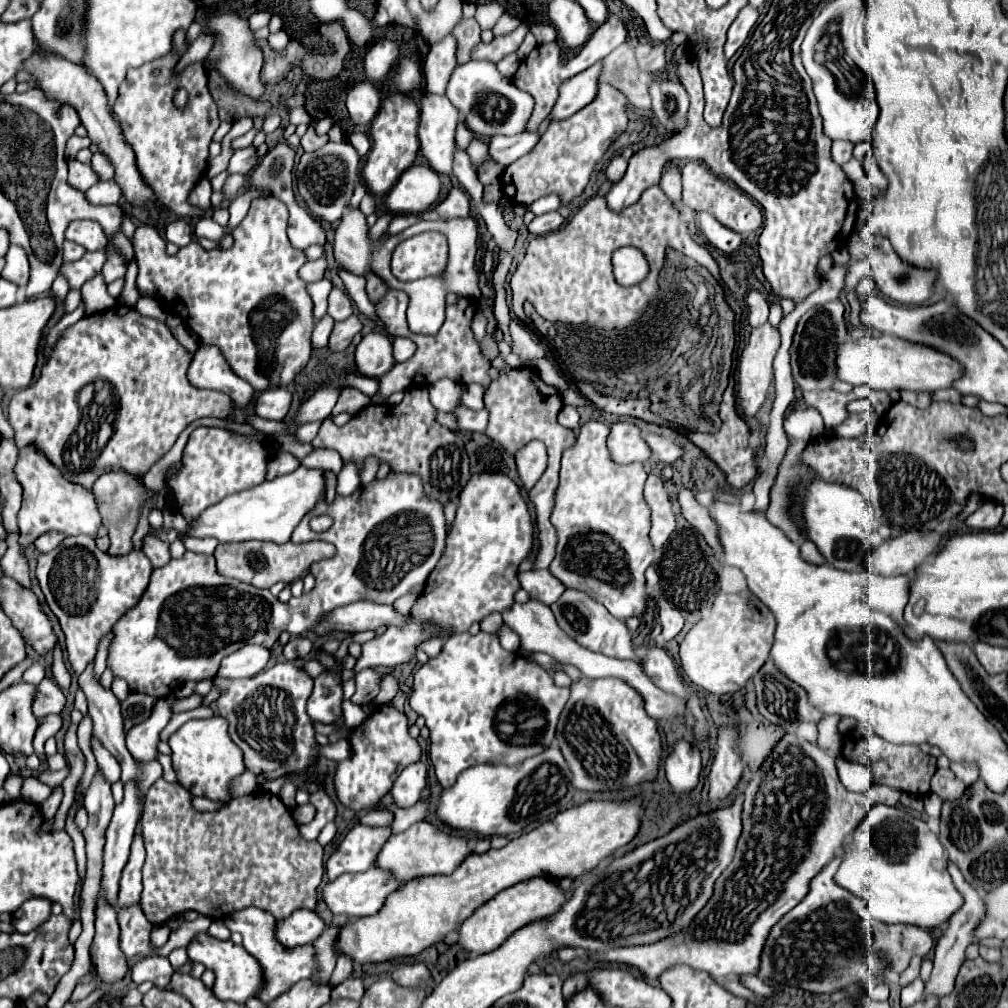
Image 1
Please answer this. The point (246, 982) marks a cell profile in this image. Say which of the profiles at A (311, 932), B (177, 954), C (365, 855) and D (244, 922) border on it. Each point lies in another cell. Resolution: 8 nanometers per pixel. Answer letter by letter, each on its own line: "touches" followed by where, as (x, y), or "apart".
A: apart
B: touches (187, 953)
C: apart
D: touches (258, 963)

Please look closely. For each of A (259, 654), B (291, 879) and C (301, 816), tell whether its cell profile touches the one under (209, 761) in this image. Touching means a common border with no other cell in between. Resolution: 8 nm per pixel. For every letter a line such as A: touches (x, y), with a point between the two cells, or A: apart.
A: apart
B: touches (185, 788)
C: apart

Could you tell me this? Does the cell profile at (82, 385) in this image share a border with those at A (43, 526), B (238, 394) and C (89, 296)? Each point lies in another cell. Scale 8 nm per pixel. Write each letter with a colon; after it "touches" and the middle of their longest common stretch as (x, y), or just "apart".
A: touches (55, 466)
B: touches (205, 388)
C: touches (102, 311)

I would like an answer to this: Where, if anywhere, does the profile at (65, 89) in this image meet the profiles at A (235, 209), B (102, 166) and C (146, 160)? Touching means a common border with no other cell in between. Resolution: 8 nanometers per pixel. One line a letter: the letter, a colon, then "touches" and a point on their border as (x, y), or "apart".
A: apart
B: touches (109, 161)
C: touches (135, 161)

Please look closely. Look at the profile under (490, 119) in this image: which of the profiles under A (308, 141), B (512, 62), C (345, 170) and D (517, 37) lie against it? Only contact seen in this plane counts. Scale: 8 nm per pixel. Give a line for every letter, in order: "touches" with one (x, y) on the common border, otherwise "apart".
A: apart
B: touches (501, 73)
C: apart
D: touches (484, 59)

